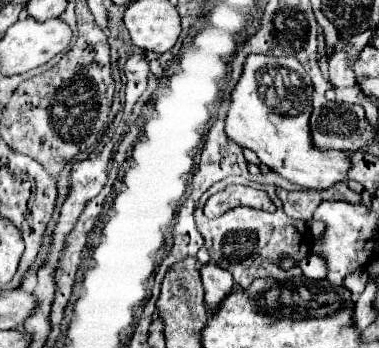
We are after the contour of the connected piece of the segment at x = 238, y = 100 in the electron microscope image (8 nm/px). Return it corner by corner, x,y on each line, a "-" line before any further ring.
248,55
242,75
230,93
224,131
240,147
252,149
264,165
284,179
304,189
328,189
346,181
352,163
344,151
316,151
312,147
308,123
312,91
314,85
296,57

